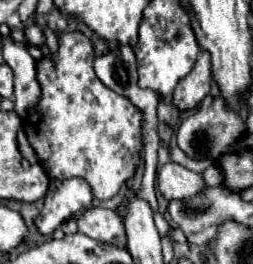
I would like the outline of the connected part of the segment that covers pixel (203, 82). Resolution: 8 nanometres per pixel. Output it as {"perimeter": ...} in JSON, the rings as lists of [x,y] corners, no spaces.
{"perimeter":[[[201,49],[191,73],[187,73],[177,83],[173,93],[173,105],[179,107],[181,111],[193,109],[209,93],[209,85],[211,85],[211,55],[209,51]]]}

